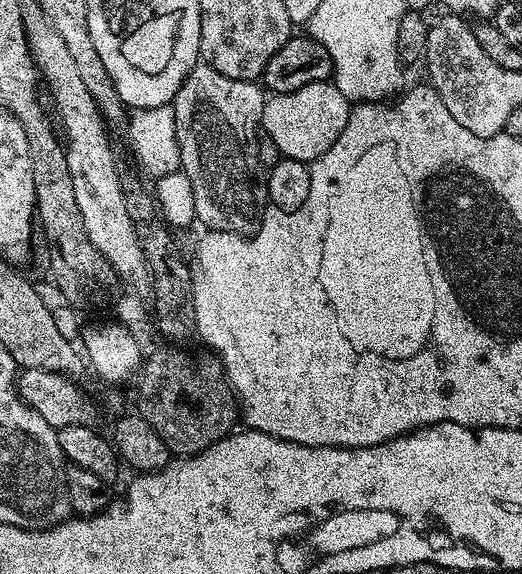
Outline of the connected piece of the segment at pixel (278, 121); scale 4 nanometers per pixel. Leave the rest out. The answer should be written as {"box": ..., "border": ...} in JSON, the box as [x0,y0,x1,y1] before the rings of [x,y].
{"box":[261,81,351,163],"border":[[[333,81],[308,83],[292,92],[269,95],[262,111],[261,129],[272,138],[285,159],[310,163],[340,136],[350,117],[351,101]]]}

